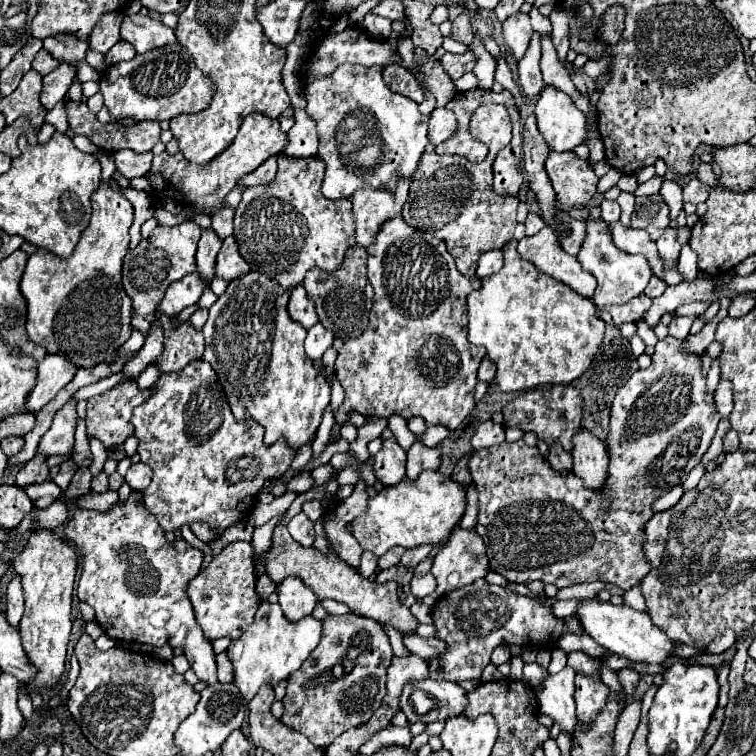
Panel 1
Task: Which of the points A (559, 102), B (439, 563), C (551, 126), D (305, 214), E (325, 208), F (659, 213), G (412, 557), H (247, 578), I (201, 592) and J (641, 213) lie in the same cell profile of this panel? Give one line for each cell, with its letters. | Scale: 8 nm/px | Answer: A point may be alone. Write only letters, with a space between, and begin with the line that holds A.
A C
B
D E
F J
G
H I

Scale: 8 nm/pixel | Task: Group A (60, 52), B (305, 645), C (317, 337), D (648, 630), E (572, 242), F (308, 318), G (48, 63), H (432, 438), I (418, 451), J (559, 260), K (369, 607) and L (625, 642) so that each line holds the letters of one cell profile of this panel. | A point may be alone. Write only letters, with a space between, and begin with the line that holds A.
A
B
C
D L
E
F
G
H
I
J
K

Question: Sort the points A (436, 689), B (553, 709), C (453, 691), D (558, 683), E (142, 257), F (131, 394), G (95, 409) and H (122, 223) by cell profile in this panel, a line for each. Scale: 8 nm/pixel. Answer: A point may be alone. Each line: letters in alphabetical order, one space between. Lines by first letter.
A C
B D
E
F G
H

